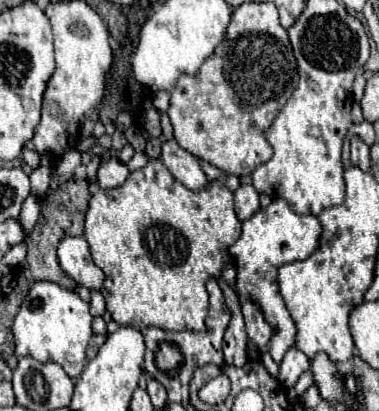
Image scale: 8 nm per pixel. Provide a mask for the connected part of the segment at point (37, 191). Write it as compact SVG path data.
M42 154L42 166L32 172L30 184L32 184L32 190L30 190L32 196L42 198L48 192L50 188L50 156L48 154Z

